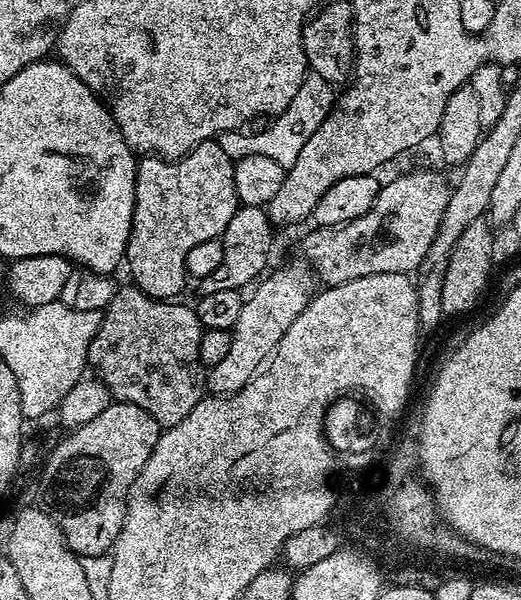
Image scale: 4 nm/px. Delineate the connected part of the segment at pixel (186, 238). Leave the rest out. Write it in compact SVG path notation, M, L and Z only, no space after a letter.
M219 140L204 141L196 148L191 149L179 159L165 159L155 155L144 155L139 158L136 166L136 202L134 203L134 215L132 216L132 230L128 240L128 252L126 254L126 269L132 272L131 280L137 289L142 290L145 295L153 299L176 299L184 289L184 260L188 257L191 249L196 249L199 245L204 245L207 241L215 242L228 228L230 219L234 216L238 208L236 192L234 191L234 161L222 151Z

